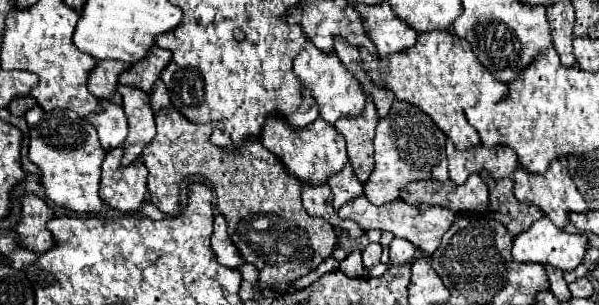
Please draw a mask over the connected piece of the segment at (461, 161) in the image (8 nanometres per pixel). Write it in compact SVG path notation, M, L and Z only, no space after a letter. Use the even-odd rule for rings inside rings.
M447 137L445 147L447 159L449 159L449 177L455 183L463 183L471 173L481 173L481 169L489 171L493 179L511 177L515 171L517 155L511 151L511 147L471 147L467 151L457 151L451 139Z

